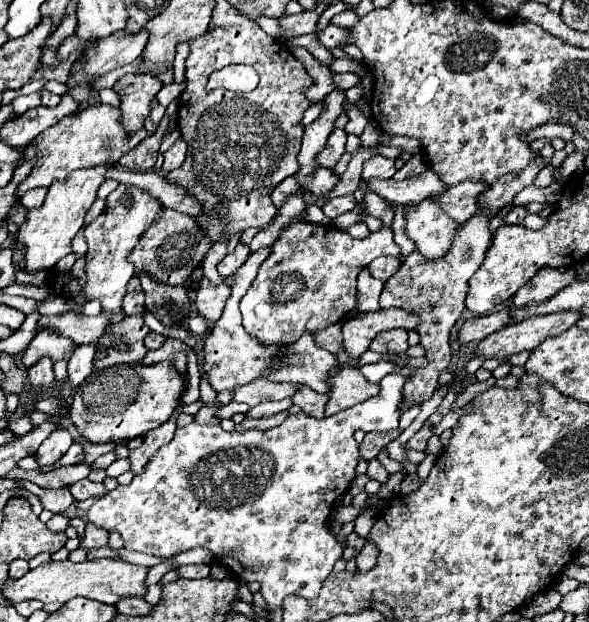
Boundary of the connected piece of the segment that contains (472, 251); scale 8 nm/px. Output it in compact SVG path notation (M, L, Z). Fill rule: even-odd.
M540 159L540 161L536 161L536 165L530 165L528 169L524 169L524 173L510 173L508 177L502 177L500 181L490 185L478 197L478 213L474 217L470 217L468 221L464 221L456 229L452 247L444 257L428 259L428 257L420 255L418 249L414 249L402 261L396 275L392 275L390 281L384 283L384 289L380 295L380 307L384 307L384 309L402 307L402 309L412 309L412 311L420 313L420 325L416 327L416 331L420 333L420 345L426 349L426 357L430 363L426 367L416 369L414 375L406 381L406 385L402 389L402 395L410 405L428 401L438 387L440 373L450 365L450 359L452 359L450 345L448 345L450 329L456 323L456 319L460 317L460 313L464 311L464 299L468 293L468 279L482 265L482 261L490 249L490 239L492 239L492 233L488 227L490 215L498 213L508 203L512 203L514 195L520 193L526 185L530 185L544 165L546 165L544 159Z

